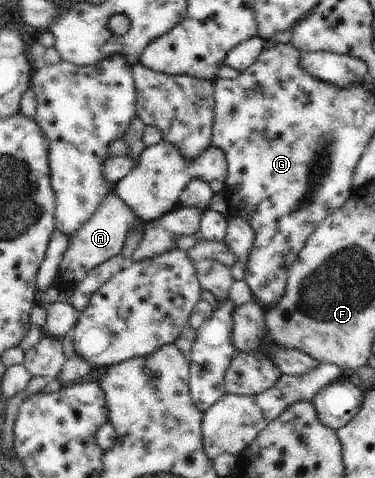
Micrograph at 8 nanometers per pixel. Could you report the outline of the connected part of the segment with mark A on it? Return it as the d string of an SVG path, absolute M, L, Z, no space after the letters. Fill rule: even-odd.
M115 191L113 194L106 194L93 216L81 228L78 228L77 232L68 237L67 248L58 264L57 277L52 286L71 289L81 282L90 273L90 270L120 254L128 232L136 224L140 224L140 220L137 219L132 209L122 201L122 198L118 197Z

